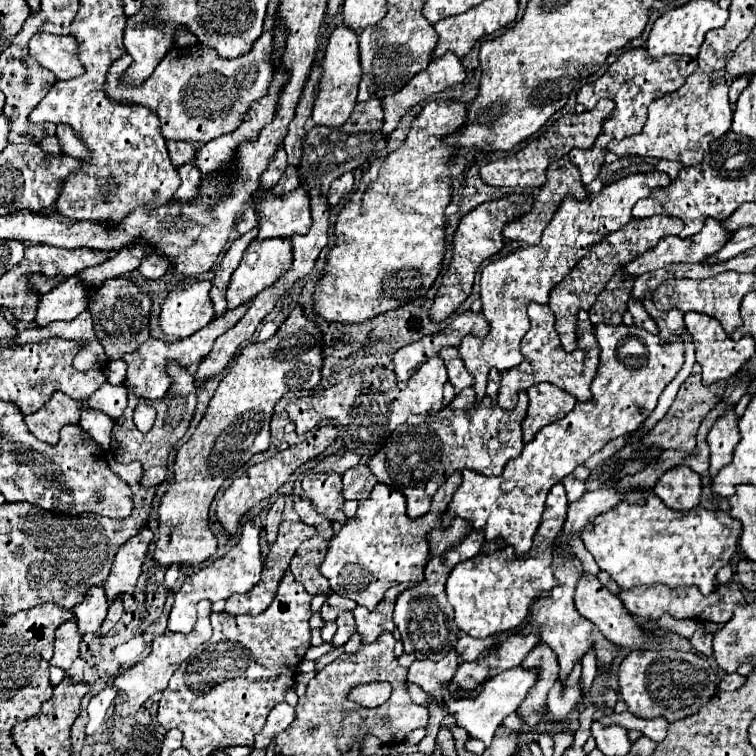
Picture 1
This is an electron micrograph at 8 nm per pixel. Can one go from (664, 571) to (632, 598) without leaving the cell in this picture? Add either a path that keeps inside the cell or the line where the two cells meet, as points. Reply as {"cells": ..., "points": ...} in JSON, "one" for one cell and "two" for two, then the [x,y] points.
{"cells":"two","points":[[619,588],[633,589],[639,586],[662,584],[675,588],[696,586],[703,594],[708,594],[715,590]]}

